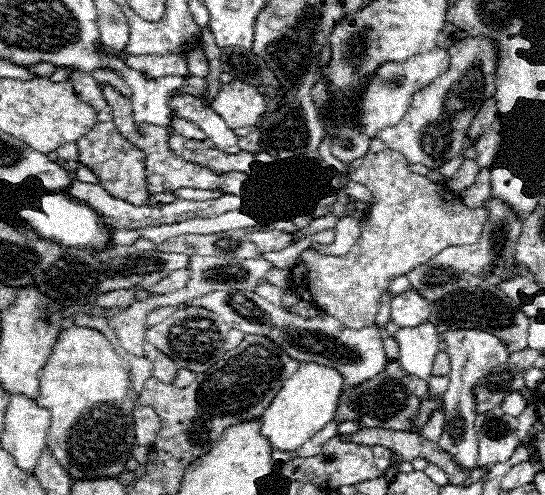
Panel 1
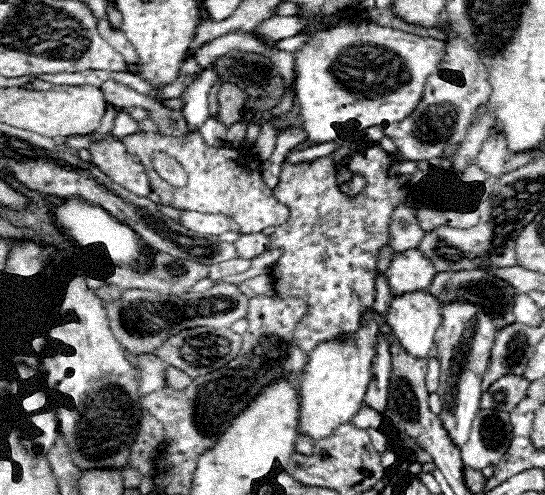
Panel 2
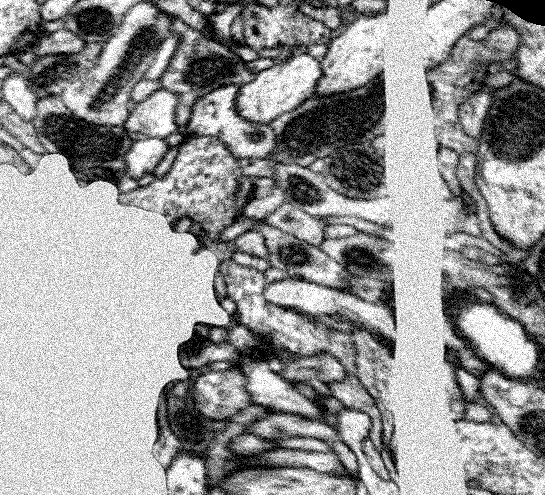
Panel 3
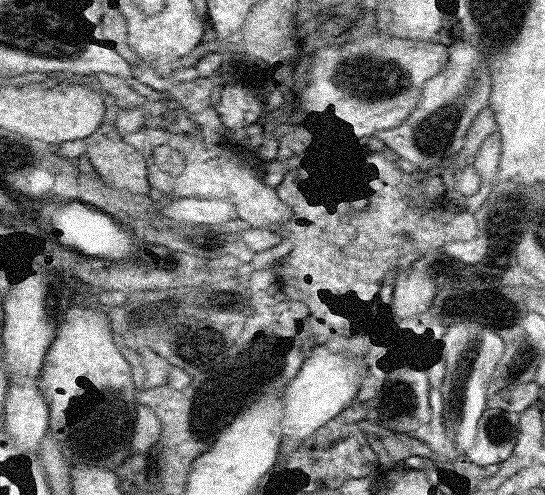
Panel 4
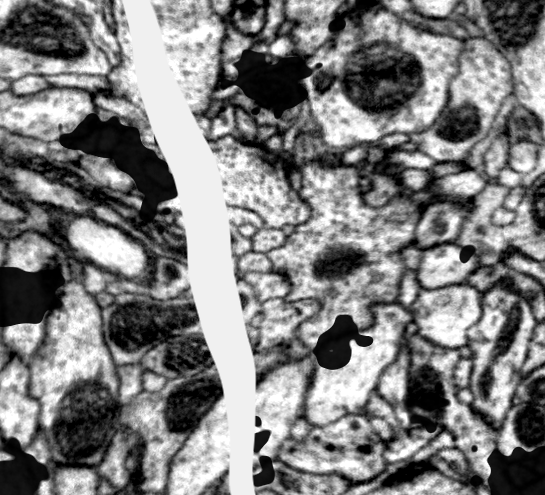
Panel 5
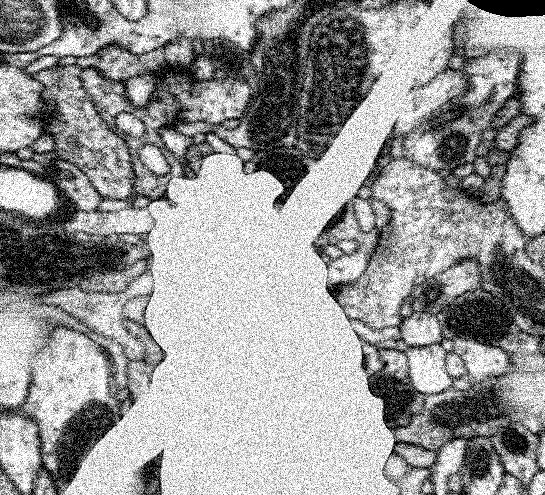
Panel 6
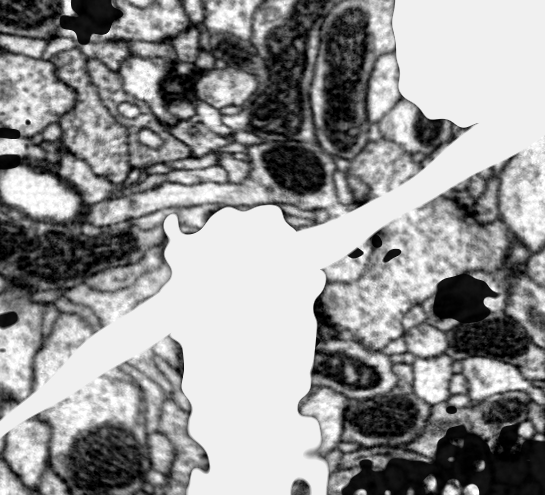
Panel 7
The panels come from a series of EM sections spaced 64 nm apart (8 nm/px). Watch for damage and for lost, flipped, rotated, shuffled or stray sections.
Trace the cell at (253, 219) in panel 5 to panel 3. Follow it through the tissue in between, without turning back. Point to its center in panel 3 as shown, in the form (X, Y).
(380, 319)

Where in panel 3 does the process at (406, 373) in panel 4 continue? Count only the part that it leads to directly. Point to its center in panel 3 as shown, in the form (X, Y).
(200, 66)

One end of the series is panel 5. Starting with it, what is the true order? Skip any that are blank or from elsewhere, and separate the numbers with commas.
5, 2, 4, 3, 1, 7, 6

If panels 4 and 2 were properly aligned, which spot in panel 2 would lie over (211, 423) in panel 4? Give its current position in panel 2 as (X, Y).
(214, 422)

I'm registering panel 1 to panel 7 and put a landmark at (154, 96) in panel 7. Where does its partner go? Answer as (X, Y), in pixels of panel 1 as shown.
(166, 116)

